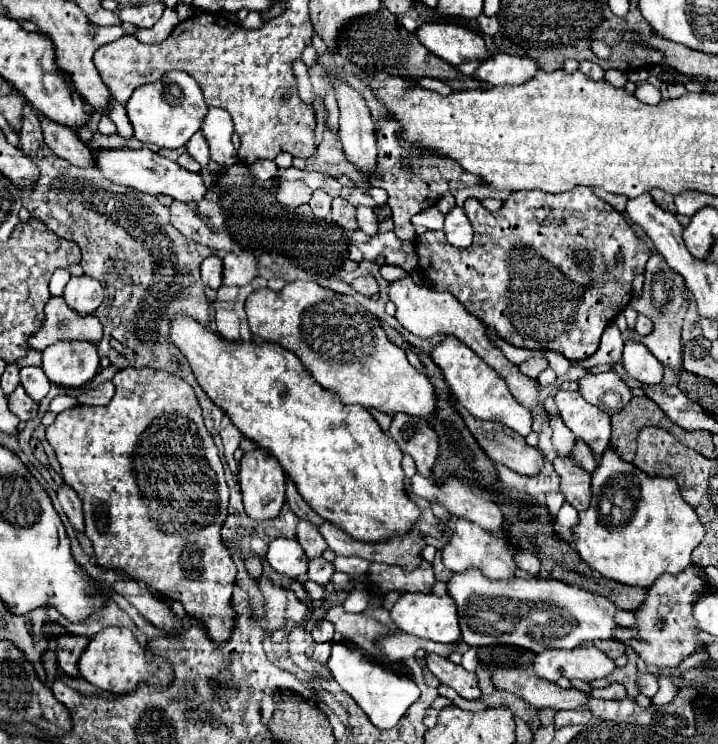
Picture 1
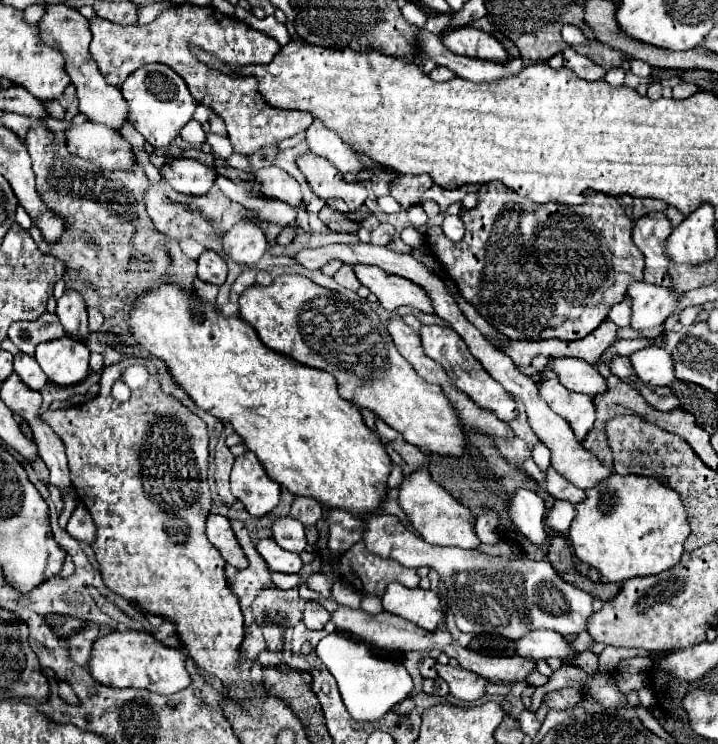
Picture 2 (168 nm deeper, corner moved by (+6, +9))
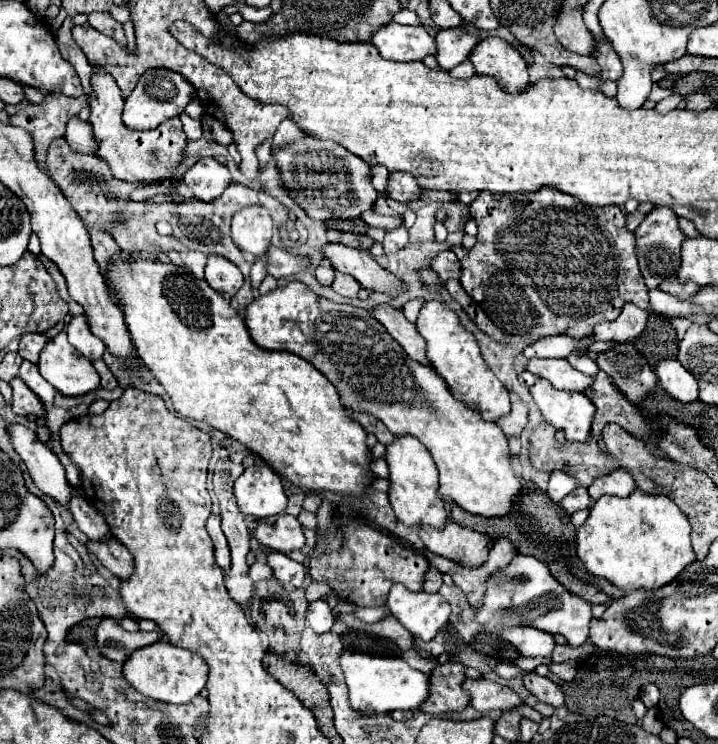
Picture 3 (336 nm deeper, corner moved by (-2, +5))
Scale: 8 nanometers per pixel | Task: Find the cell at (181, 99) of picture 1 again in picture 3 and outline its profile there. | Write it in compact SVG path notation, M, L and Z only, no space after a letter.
M149 69L147 73L141 75L137 87L125 99L123 121L131 129L155 129L163 121L183 115L185 107L193 101L193 93L195 93L195 89L185 81L183 75L169 71L169 69Z

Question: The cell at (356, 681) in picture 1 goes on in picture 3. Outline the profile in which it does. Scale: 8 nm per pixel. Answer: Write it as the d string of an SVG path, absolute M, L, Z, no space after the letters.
M343 649L337 655L337 663L345 675L349 687L349 703L361 715L385 715L395 709L419 709L429 697L429 677L411 669L401 657L375 657L365 653L353 653Z

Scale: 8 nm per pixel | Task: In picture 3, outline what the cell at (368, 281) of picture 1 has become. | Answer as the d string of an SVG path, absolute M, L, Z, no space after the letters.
M337 273L337 275L335 275L335 281L333 281L333 289L335 289L339 295L343 295L343 297L355 299L357 293L359 293L359 289L361 289L361 285L359 285L359 281L355 281L351 275Z

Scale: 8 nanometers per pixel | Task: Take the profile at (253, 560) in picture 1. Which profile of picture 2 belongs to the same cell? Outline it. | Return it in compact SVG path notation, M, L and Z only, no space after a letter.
M223 515L207 517L207 539L219 551L219 555L225 559L225 563L229 563L237 569L243 569L243 565L247 567L247 557L245 557L243 549L239 547L227 517L223 517Z

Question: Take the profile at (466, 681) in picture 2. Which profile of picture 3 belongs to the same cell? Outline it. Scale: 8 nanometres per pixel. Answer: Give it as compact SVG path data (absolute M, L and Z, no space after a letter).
M465 679L461 687L471 697L471 705L481 713L491 709L509 711L521 705L521 699L513 689L493 683L489 679Z

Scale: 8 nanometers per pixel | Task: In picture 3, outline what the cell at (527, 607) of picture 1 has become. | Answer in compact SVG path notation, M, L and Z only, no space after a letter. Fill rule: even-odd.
M515 555L513 561L491 575L491 579L485 585L483 593L483 605L475 611L475 621L491 633L499 633L503 629L513 627L535 627L553 635L567 637L567 643L573 647L579 647L589 633L589 621L591 621L591 605L583 601L581 597L569 593L549 571L547 565L543 565L539 559L531 555ZM543 595L543 601L535 601Z

